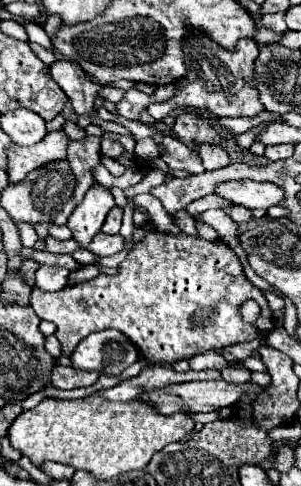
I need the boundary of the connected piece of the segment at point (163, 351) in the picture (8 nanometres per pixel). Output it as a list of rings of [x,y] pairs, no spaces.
[[[150,232],[126,256],[118,274],[100,274],[94,280],[66,286],[58,292],[34,288],[30,306],[42,320],[56,324],[62,356],[70,356],[88,334],[116,328],[138,348],[140,360],[156,366],[254,340],[256,328],[238,316],[238,306],[250,298],[262,308],[258,330],[270,332],[274,328],[272,310],[262,292],[248,282],[232,250],[226,250],[222,242],[206,242],[184,232],[178,236]]]

